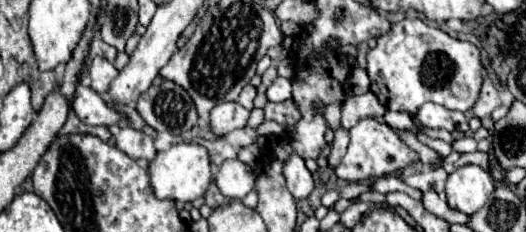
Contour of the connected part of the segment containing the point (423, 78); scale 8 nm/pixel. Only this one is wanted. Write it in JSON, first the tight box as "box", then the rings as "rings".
{"box":[368,18,482,114],"rings":[[[404,18],[394,24],[388,34],[378,38],[376,48],[368,52],[370,90],[380,104],[388,110],[414,114],[422,104],[436,102],[448,110],[468,112],[482,88],[482,60],[480,50],[470,44],[448,36],[446,32],[426,26],[422,20]]]}

